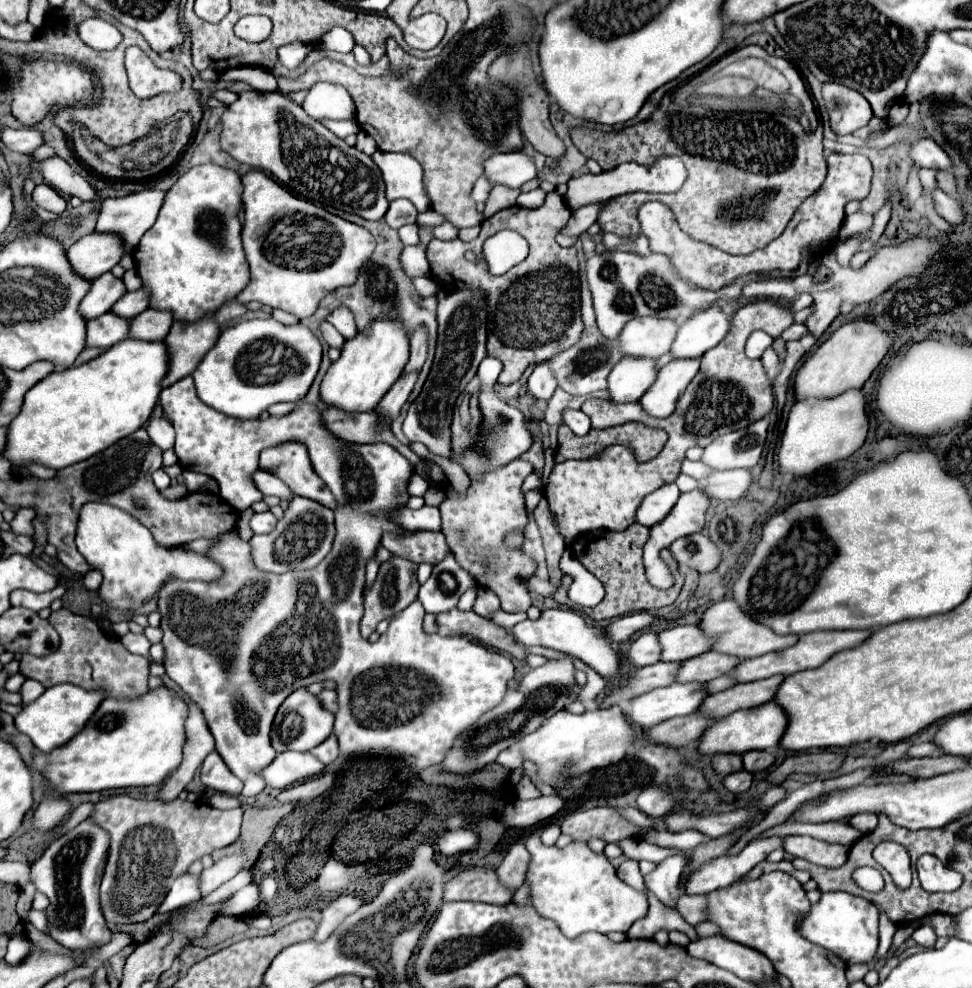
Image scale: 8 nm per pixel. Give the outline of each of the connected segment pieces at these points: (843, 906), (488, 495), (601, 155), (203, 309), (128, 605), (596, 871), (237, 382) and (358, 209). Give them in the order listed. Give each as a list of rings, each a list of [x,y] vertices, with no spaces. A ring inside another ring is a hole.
[[[848,892],[820,894],[820,900],[812,904],[810,912],[798,918],[796,928],[806,940],[812,940],[814,944],[820,944],[822,948],[834,952],[846,964],[870,962],[878,948],[878,910],[876,906]]]
[[[514,460],[512,464],[486,474],[482,480],[470,482],[466,496],[448,492],[448,498],[440,504],[442,528],[452,554],[462,568],[468,566],[468,572],[480,586],[490,588],[500,598],[504,612],[524,612],[532,604],[526,582],[534,574],[536,566],[522,550],[510,552],[502,544],[506,532],[524,530],[528,524],[522,482],[532,470],[530,462]],[[512,566],[516,566],[516,574],[512,574]]]
[[[664,100],[654,114],[636,124],[628,126],[620,132],[598,132],[588,128],[572,130],[574,146],[586,156],[596,160],[602,170],[612,170],[622,162],[636,164],[652,164],[658,156],[670,154],[680,156],[688,170],[688,180],[684,188],[674,194],[628,194],[622,198],[608,200],[598,216],[600,234],[612,232],[620,238],[638,238],[640,222],[638,210],[642,204],[660,200],[668,208],[672,208],[680,228],[692,236],[694,240],[706,242],[714,248],[720,248],[728,254],[750,254],[774,238],[778,238],[800,202],[812,196],[826,178],[826,160],[822,156],[822,126],[814,132],[804,132],[798,120],[788,118],[784,114],[738,114],[738,112],[714,112],[702,106],[676,106],[670,100]]]
[[[216,164],[194,166],[184,176],[180,176],[176,184],[172,184],[164,196],[164,204],[154,226],[132,250],[136,272],[142,278],[142,286],[150,292],[150,308],[172,312],[174,322],[196,322],[206,314],[216,312],[226,302],[234,300],[238,292],[250,284],[250,270],[240,242],[240,196],[240,176],[234,170]]]
[[[88,502],[82,506],[76,544],[92,570],[102,572],[102,584],[98,588],[100,600],[122,612],[136,612],[142,608],[144,602],[156,596],[158,590],[172,578],[212,582],[224,574],[220,564],[212,562],[210,556],[178,546],[162,546],[152,538],[150,530],[130,514],[102,502]]]
[[[532,834],[528,836],[528,852],[532,856],[526,870],[530,904],[540,916],[556,922],[564,936],[576,938],[584,932],[626,932],[632,922],[646,916],[646,892],[620,880],[608,858],[604,854],[594,854],[586,844],[572,842],[566,848],[544,846],[540,836]]]
[[[272,318],[244,320],[222,330],[216,346],[190,374],[198,398],[234,418],[258,418],[270,404],[298,402],[320,368],[322,344],[302,322],[284,326]]]
[[[248,90],[240,92],[238,100],[230,104],[222,118],[222,132],[220,132],[220,148],[228,152],[234,160],[240,164],[248,164],[252,168],[260,168],[274,178],[278,178],[290,192],[310,200],[312,204],[326,208],[326,210],[340,210],[358,214],[366,220],[380,220],[388,210],[388,200],[384,196],[384,182],[378,166],[372,162],[370,156],[362,154],[354,146],[348,146],[342,138],[332,134],[326,126],[322,126],[318,120],[310,118],[296,102],[292,102],[282,92],[258,92]]]

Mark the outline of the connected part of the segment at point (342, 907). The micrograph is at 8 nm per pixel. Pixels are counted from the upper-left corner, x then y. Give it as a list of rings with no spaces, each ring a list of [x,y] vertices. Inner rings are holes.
[[[340,896],[336,898],[324,912],[322,912],[322,918],[320,918],[320,924],[314,932],[314,942],[324,942],[336,928],[338,924],[342,924],[342,920],[346,916],[350,916],[352,912],[356,912],[358,908],[362,906],[362,902],[354,896]]]

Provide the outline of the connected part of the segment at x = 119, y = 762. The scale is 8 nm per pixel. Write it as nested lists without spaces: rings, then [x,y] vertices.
[[[166,686],[156,688],[136,700],[102,700],[98,710],[92,714],[82,732],[78,732],[68,744],[54,748],[44,754],[40,750],[32,752],[32,768],[46,778],[46,784],[60,796],[76,792],[102,792],[112,788],[130,788],[130,786],[150,786],[160,784],[174,768],[182,762],[182,744],[184,744],[184,720],[188,708],[186,704]]]

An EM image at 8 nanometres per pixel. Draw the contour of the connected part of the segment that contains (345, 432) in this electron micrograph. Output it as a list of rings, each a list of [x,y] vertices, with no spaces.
[[[322,408],[322,424],[328,432],[332,432],[338,440],[350,444],[372,444],[372,442],[388,442],[392,444],[412,465],[416,465],[421,458],[409,446],[403,445],[390,432],[376,430],[376,412],[360,412],[360,414],[344,414],[336,408]]]

